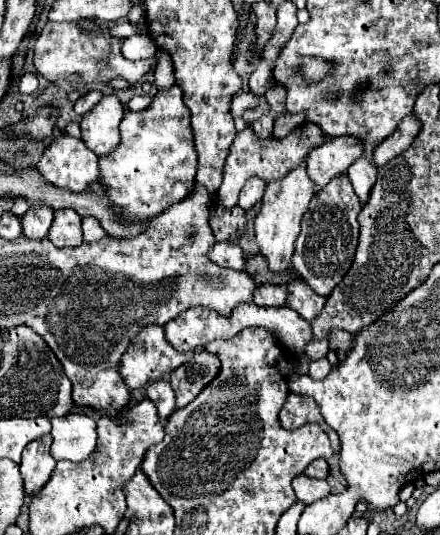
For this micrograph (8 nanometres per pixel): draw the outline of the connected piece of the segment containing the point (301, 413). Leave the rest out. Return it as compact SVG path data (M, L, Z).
M289 392L281 412L279 412L279 420L281 420L281 426L285 430L295 430L307 422L315 422L319 424L323 430L327 433L331 446L334 452L339 452L339 437L335 431L333 431L323 420L321 412L319 412L319 406L313 398L309 396L301 396L301 394L293 394Z

